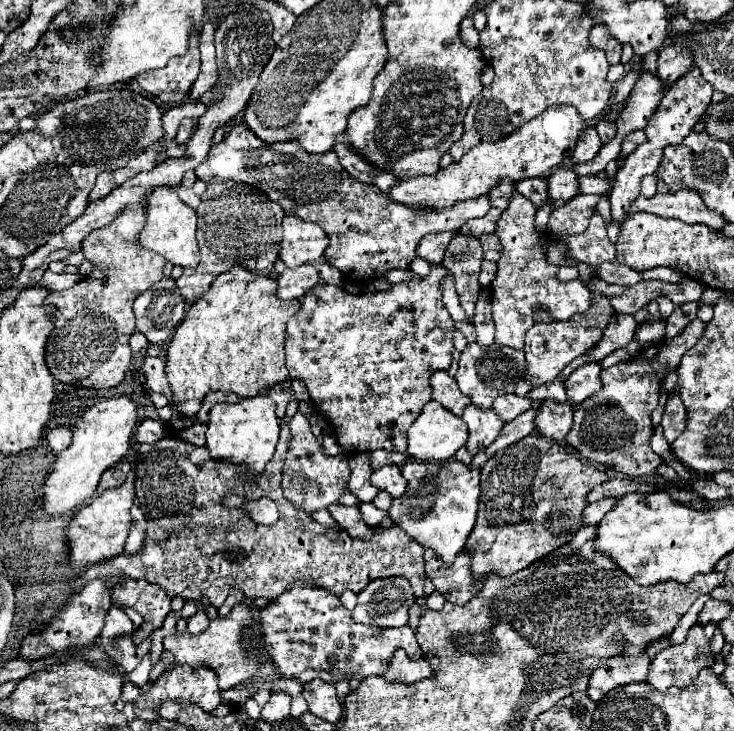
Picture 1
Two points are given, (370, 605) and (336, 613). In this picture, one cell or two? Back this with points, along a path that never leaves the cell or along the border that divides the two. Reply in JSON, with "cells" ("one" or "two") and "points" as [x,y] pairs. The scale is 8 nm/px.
{"cells":"two","points":[[351,610],[354,621],[364,625],[373,625],[374,627],[381,628],[398,628],[408,624]]}

